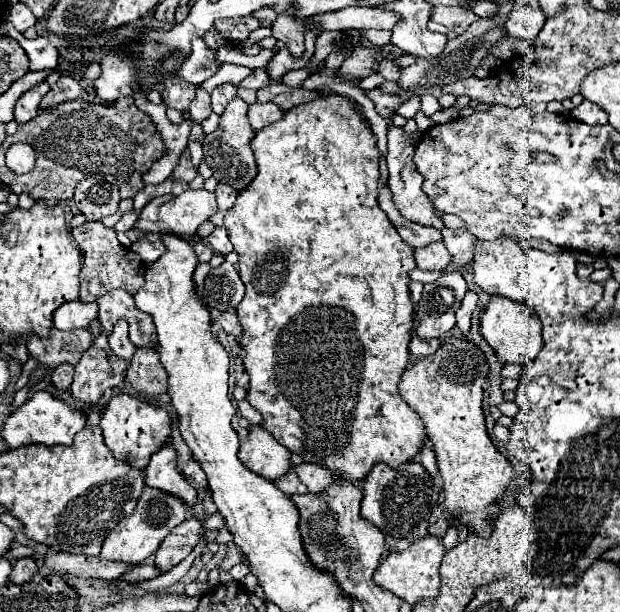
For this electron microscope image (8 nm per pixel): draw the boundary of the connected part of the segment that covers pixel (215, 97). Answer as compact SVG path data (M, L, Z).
M223 84L223 86L217 86L213 92L211 92L211 106L213 106L213 112L215 114L223 114L225 106L237 96L237 88L233 84Z

